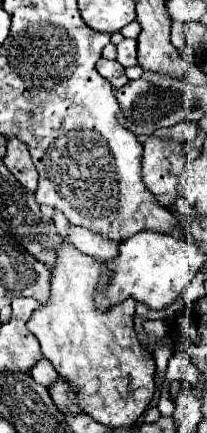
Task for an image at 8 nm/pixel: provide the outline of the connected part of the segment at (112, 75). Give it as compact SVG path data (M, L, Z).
M99 59L97 61L97 71L101 77L105 77L113 87L123 87L129 79L125 77L125 69L117 61L109 59Z

